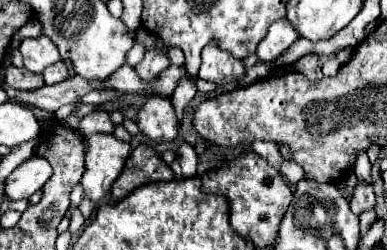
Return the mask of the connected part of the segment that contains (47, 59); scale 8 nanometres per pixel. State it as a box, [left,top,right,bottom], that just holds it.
[18,35,60,73]

